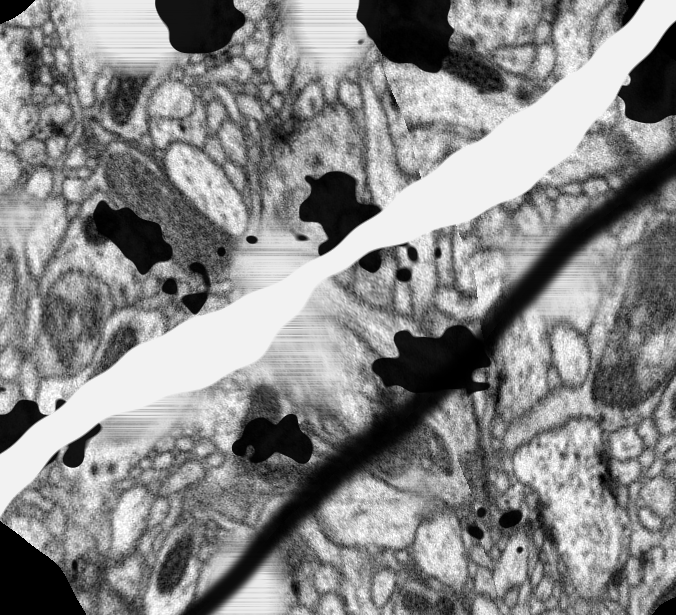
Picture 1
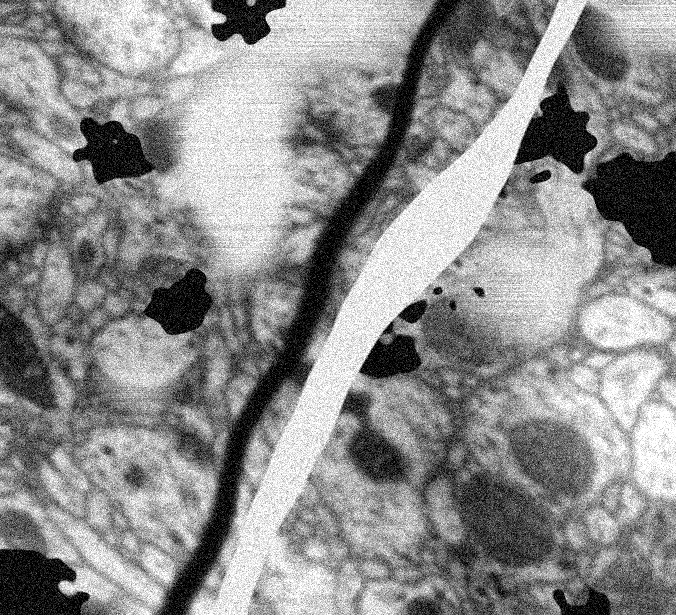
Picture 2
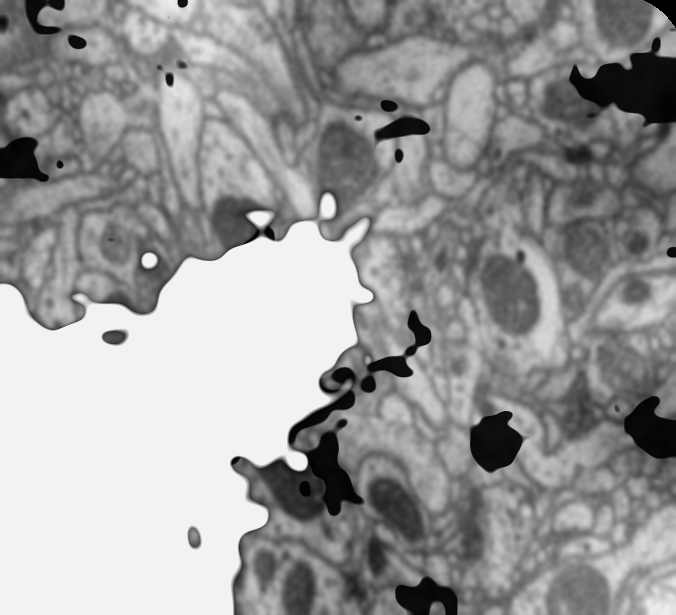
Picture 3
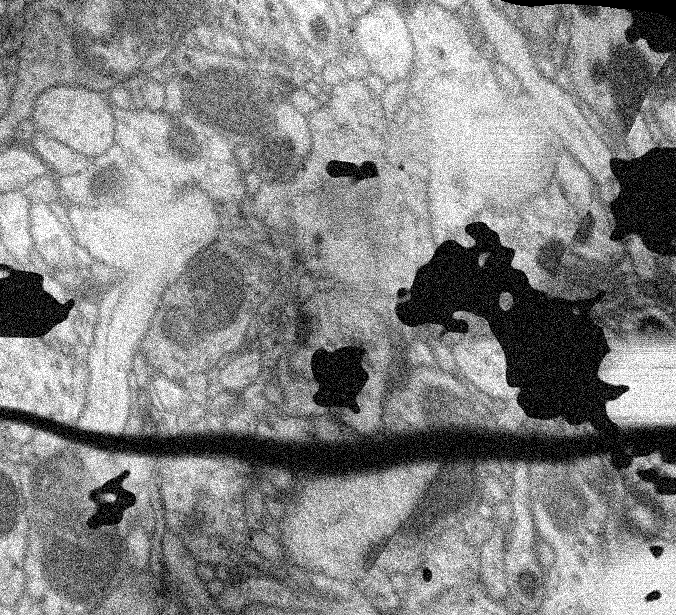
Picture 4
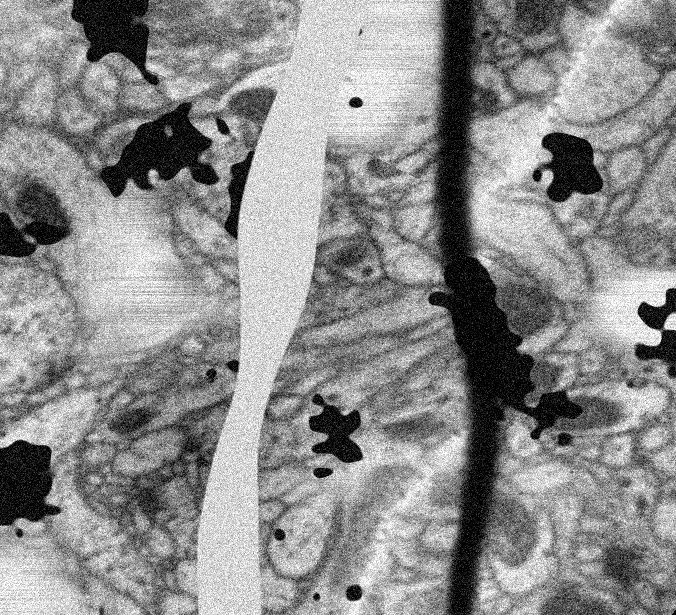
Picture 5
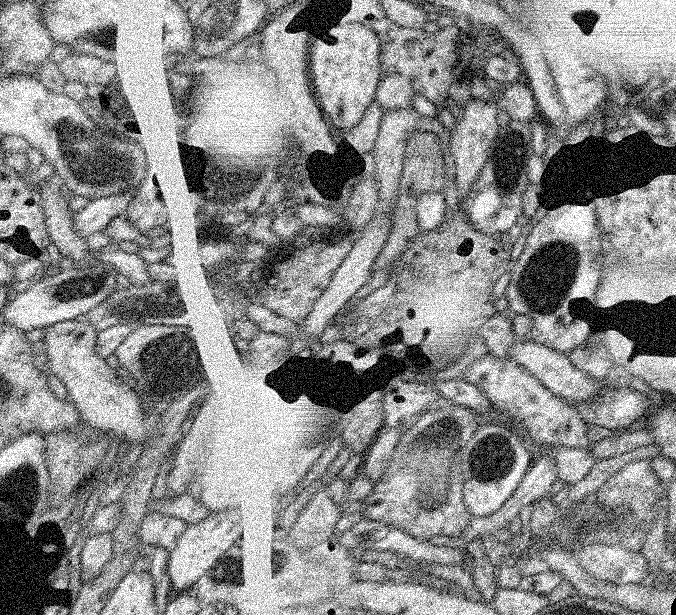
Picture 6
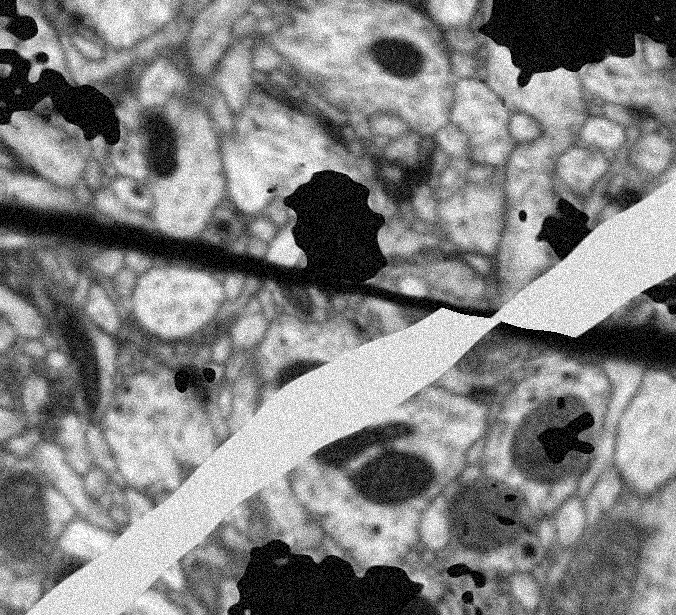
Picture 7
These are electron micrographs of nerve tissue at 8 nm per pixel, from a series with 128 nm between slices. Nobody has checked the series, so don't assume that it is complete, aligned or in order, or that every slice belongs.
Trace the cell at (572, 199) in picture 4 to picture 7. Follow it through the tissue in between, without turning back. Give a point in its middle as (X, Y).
(138, 509)

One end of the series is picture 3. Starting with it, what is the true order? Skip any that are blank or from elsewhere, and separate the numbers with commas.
3, 6, 5, 1, 4, 2, 7

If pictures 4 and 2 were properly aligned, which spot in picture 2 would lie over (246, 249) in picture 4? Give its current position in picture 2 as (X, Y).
(429, 364)

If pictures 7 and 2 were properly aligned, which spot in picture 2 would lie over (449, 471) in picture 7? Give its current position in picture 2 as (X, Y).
(440, 464)

